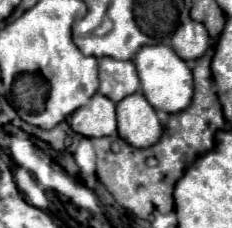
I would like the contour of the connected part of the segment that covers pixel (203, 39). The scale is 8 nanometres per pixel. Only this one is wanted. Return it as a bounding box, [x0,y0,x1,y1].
[172,21,208,61]

